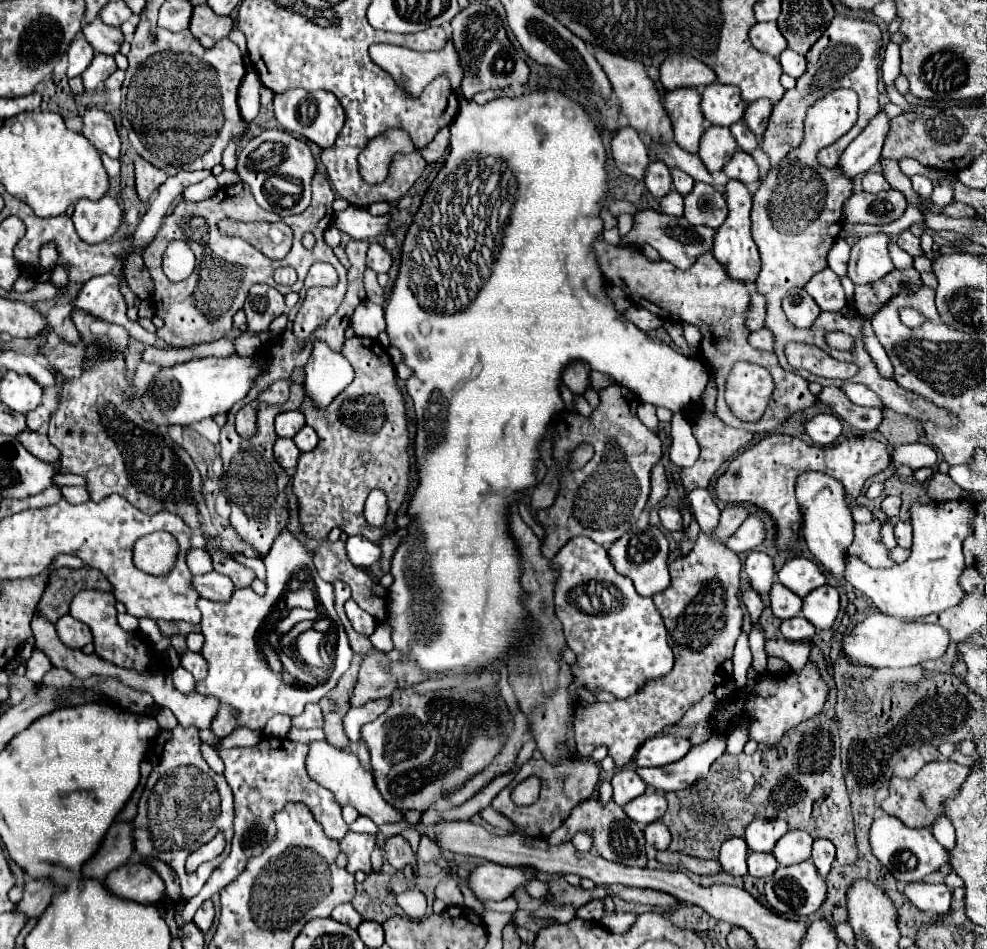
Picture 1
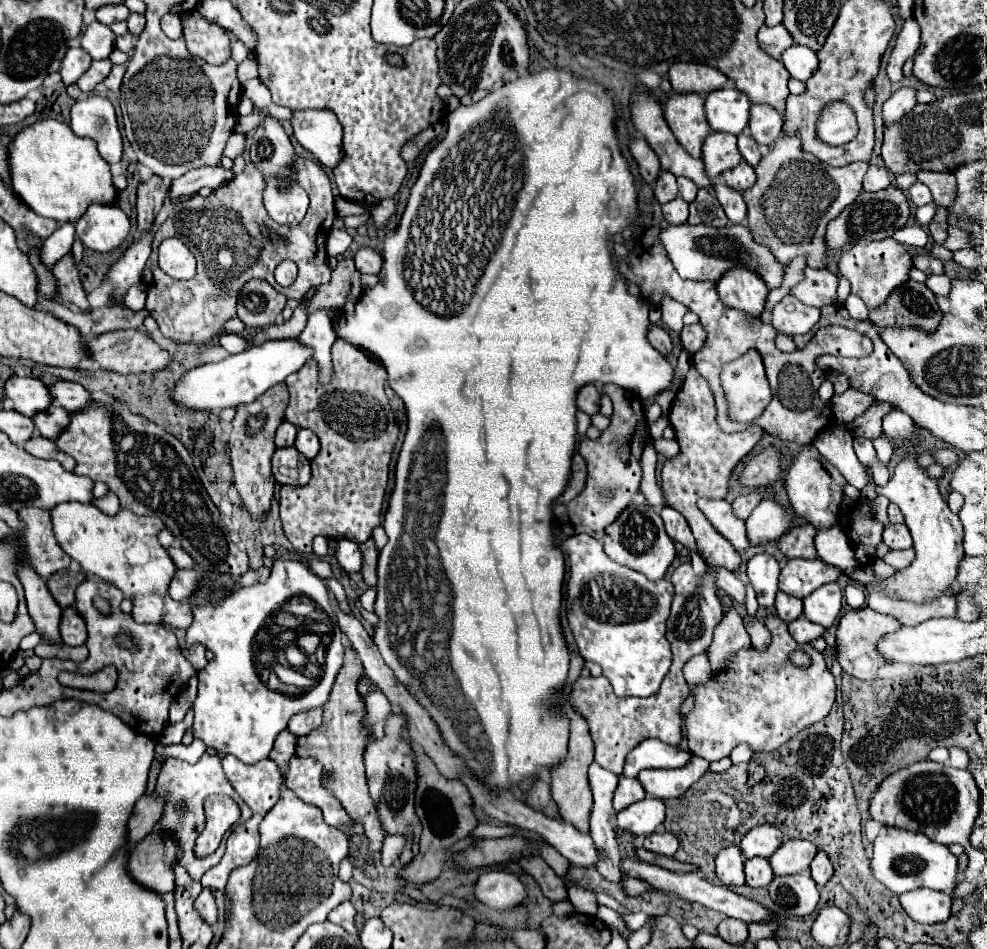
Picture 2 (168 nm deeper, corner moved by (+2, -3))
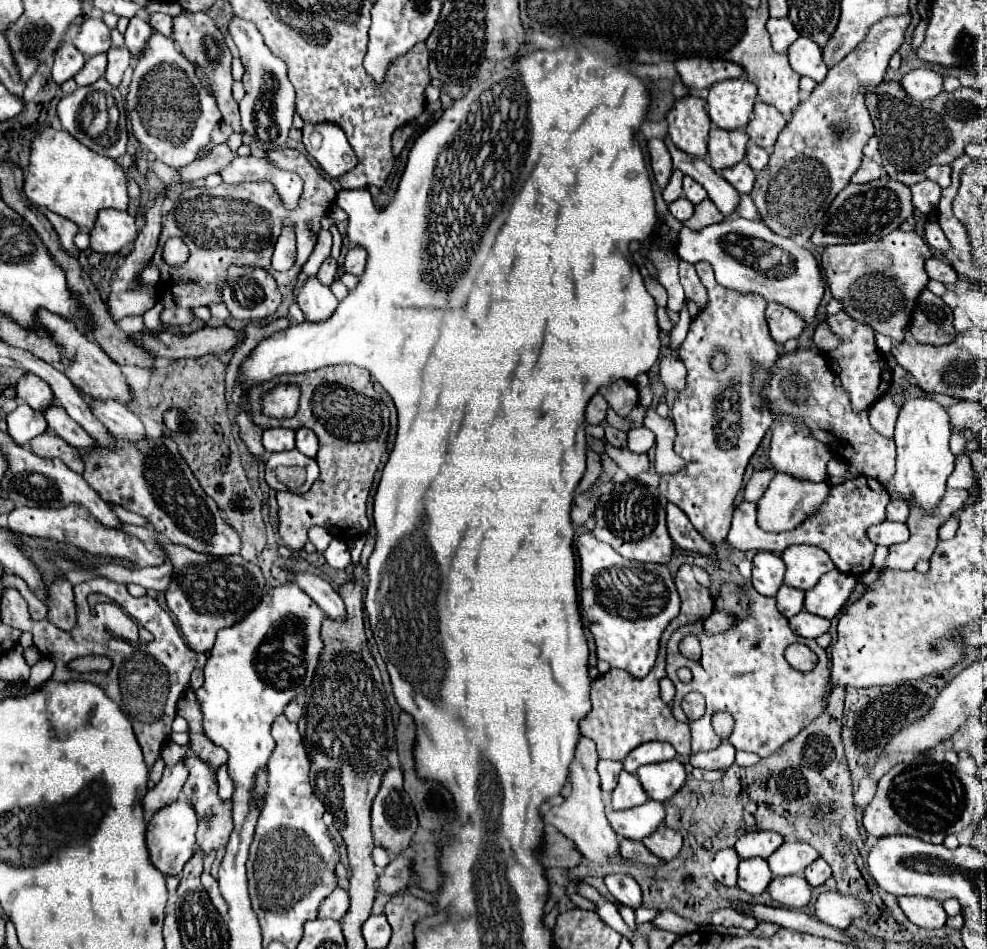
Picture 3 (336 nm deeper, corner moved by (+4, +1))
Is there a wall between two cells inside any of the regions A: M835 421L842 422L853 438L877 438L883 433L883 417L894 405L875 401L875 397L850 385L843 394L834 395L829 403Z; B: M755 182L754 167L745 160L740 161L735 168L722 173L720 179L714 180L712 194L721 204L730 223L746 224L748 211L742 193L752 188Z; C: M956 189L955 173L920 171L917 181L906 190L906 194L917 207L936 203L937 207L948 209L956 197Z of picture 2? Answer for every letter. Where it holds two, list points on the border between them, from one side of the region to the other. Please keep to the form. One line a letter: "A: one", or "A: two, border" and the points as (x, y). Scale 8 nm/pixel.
A: two, border (875, 402), (853, 420), (844, 424)
B: two, border (719, 179), (727, 186), (741, 193)
C: two, border (917, 181), (921, 181), (931, 191), (934, 202)

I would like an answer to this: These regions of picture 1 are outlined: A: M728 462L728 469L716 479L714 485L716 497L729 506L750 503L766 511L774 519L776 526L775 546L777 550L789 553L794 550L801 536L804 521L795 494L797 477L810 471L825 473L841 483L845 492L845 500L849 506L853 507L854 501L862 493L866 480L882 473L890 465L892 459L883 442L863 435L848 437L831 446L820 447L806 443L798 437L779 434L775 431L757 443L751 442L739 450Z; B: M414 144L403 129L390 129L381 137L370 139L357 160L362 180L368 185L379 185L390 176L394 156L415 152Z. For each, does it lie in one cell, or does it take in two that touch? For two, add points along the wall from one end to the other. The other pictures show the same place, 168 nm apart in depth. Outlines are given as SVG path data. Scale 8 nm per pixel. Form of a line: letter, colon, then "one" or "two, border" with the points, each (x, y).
A: one
B: one

